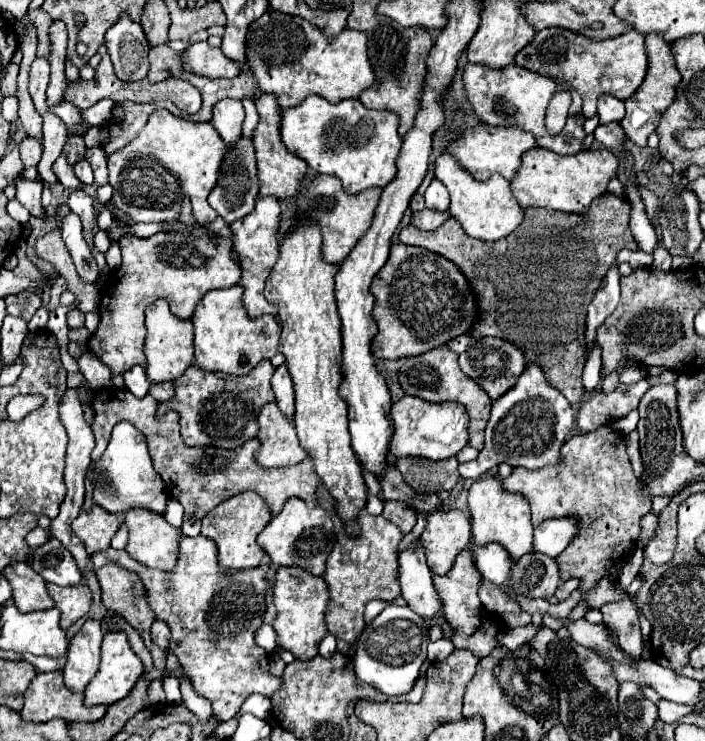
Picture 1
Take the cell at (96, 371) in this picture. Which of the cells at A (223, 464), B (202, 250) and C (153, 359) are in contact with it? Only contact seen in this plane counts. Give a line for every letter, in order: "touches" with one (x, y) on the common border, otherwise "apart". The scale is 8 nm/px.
A: touches (103, 388)
B: touches (100, 362)
C: apart

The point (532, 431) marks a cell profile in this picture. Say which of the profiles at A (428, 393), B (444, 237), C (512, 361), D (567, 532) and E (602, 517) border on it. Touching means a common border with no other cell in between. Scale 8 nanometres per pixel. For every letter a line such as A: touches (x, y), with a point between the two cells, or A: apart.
A: touches (486, 425)
B: touches (549, 383)
C: touches (511, 387)
D: apart
E: touches (547, 464)

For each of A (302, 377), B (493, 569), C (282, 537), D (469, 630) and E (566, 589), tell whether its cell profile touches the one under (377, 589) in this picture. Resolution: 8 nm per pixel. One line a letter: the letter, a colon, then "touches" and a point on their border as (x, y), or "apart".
A: touches (358, 527)
B: apart
C: touches (328, 555)
D: apart
E: apart

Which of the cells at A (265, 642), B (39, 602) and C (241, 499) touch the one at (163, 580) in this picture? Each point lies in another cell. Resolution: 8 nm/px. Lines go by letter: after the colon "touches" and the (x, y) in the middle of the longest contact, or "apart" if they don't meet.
A: touches (256, 643)
B: apart
C: touches (217, 558)

